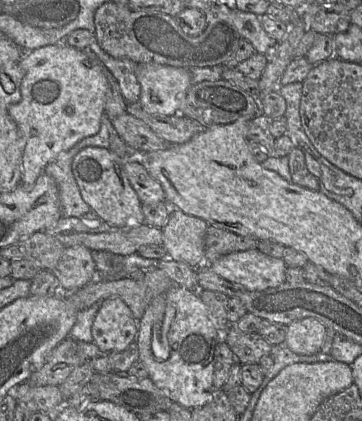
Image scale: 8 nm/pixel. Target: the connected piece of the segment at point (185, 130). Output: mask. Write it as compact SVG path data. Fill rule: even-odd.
M139 102L126 105L126 112L143 121L157 136L169 144L183 144L205 129L199 122L177 114L150 114Z

